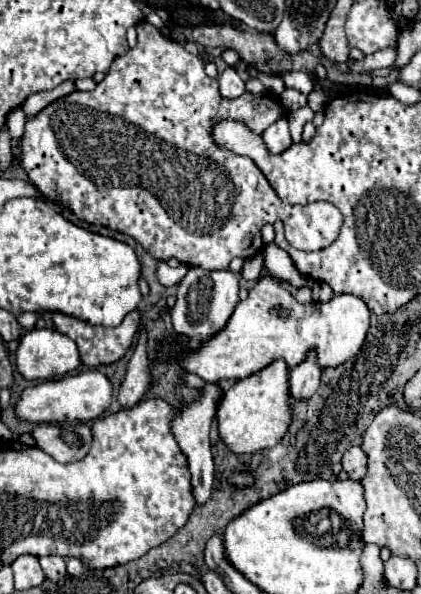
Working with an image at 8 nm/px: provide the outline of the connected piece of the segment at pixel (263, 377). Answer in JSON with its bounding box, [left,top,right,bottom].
[216,361,290,455]

